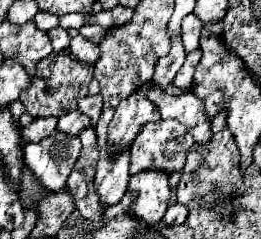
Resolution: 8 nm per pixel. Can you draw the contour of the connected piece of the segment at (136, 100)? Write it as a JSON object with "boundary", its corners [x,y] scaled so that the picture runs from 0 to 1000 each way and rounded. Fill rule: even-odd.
{"boundary":[[[556,351],[525,368],[494,410],[464,418],[464,435],[441,460],[441,485],[418,519],[418,636],[425,661],[448,653],[464,628],[487,628],[548,519],[594,510],[617,498],[613,473],[563,410],[563,385],[579,368],[602,368],[602,351]]]}

